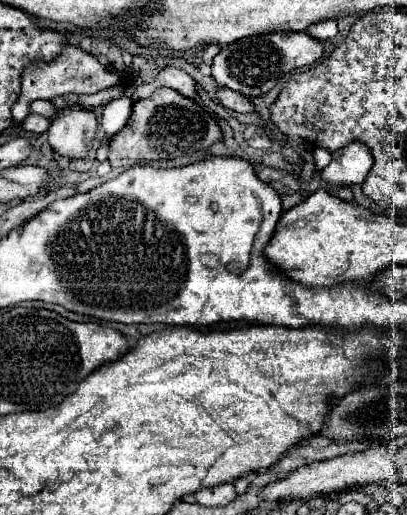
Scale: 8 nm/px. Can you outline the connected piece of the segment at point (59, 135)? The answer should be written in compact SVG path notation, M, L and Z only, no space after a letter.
M80 106L60 108L60 116L48 128L48 142L54 152L70 160L86 158L96 136L98 120L92 110Z

